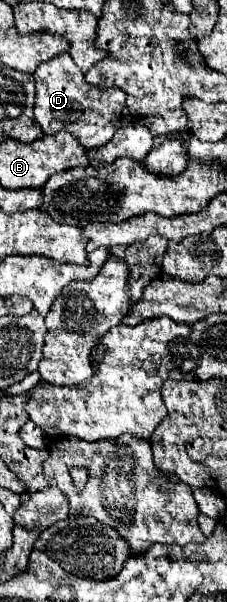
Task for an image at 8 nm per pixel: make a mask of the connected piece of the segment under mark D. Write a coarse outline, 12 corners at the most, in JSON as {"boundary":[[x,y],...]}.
{"boundary":[[68,52],[34,72],[34,118],[84,148],[130,122],[126,92],[84,82]]}

